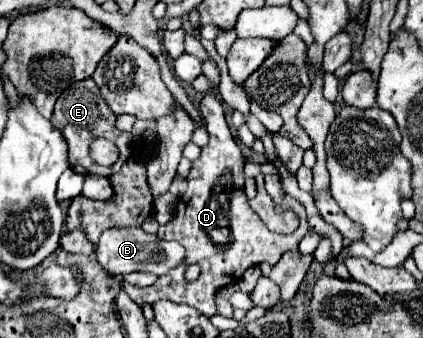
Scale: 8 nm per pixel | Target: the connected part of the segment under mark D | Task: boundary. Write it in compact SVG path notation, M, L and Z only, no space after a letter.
M207 59L203 63L203 75L209 79L211 89L205 93L199 111L205 119L207 131L209 131L209 143L201 149L201 157L193 161L189 177L187 177L187 191L181 197L183 205L177 205L175 217L159 227L157 237L165 241L179 241L185 247L185 263L199 263L201 265L201 275L193 283L185 283L185 265L175 267L167 275L159 277L151 287L137 289L129 283L125 283L125 291L129 297L143 305L143 303L155 303L159 299L169 299L175 303L187 303L195 309L199 309L205 317L215 315L215 293L227 285L233 285L239 281L239 277L249 269L251 265L259 265L267 261L269 265L275 265L279 257L285 251L297 249L299 241L305 237L309 231L307 219L305 219L305 209L297 199L288 194L283 194L281 190L280 176L268 174L264 181L266 190L272 198L275 198L276 204L280 204L282 210L292 209L299 217L299 229L289 233L289 235L279 235L279 233L269 233L265 229L265 223L255 215L255 211L247 203L247 195L243 191L243 165L245 157L235 143L227 121L225 113L221 107L221 101L217 99L215 91L219 89L219 67L213 59Z

